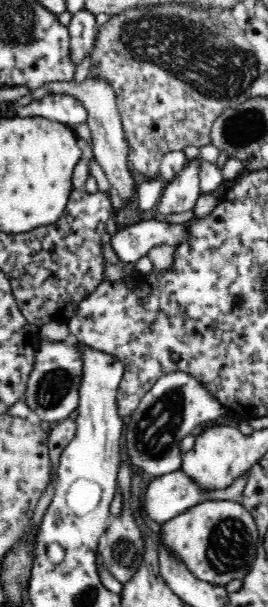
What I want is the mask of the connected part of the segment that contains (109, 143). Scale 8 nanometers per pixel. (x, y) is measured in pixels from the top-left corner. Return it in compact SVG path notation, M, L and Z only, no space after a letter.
M87 75L83 82L45 82L43 86L35 88L31 91L34 101L38 101L48 93L66 93L75 95L81 99L83 106L87 109L88 124L92 136L92 151L94 159L97 160L103 172L106 174L109 183L111 183L112 190L117 190L119 197L124 203L135 203L136 201L136 186L138 182L133 180L133 174L129 169L129 159L127 152L129 152L129 143L125 139L123 133L123 123L121 123L121 115L117 109L117 103L113 87L109 85L109 81L99 78L97 76Z

